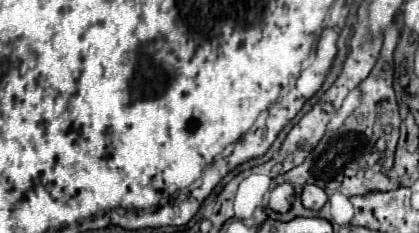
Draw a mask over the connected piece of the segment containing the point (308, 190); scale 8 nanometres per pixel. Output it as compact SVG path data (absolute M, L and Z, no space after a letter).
M306 184L302 188L302 196L300 198L302 198L302 204L306 208L312 208L312 210L320 210L326 204L326 200L328 200L326 192L322 188L314 186L314 184Z

